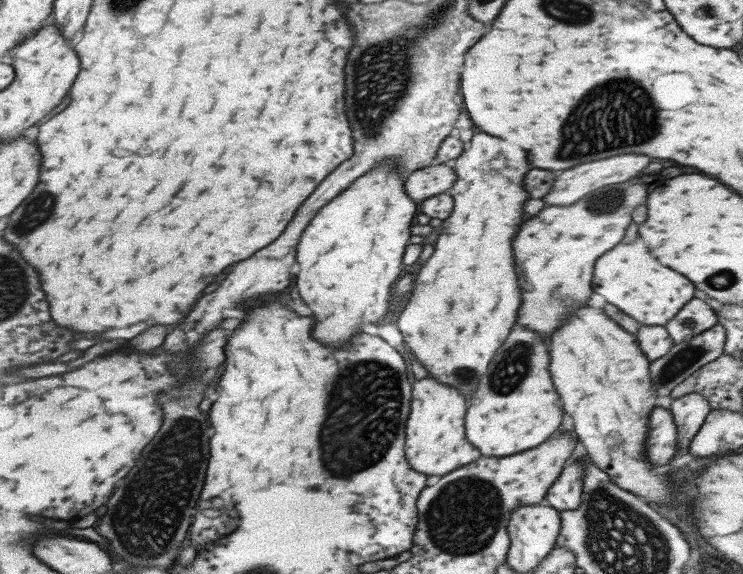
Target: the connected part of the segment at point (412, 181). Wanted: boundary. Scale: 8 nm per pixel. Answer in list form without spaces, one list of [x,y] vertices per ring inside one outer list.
[[[431,164],[427,168],[415,170],[403,178],[403,192],[413,200],[421,202],[425,198],[445,194],[457,180],[453,168],[447,164]]]

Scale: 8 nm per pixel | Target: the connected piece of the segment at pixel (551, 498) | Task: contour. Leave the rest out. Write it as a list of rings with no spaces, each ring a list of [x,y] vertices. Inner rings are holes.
[[[573,462],[563,468],[557,482],[553,482],[551,490],[543,502],[557,512],[577,510],[581,506],[581,488],[583,488],[583,470],[579,462]]]

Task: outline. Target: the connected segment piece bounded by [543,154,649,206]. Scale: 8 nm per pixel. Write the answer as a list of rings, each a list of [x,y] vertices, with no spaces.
[[[621,154],[621,156],[615,156],[615,158],[603,158],[603,160],[595,160],[595,162],[589,162],[589,164],[581,164],[581,166],[575,166],[573,170],[563,170],[561,174],[555,176],[549,192],[543,196],[543,202],[549,204],[549,206],[573,206],[573,202],[579,202],[583,200],[587,194],[593,194],[597,192],[599,188],[605,188],[605,186],[613,186],[613,184],[621,184],[629,178],[633,178],[641,168],[645,168],[649,162],[649,158],[645,156],[637,156],[637,154]]]

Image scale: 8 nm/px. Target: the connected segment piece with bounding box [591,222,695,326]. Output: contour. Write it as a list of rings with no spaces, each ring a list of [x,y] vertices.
[[[631,222],[619,246],[613,246],[599,258],[599,262],[595,262],[591,288],[595,294],[601,294],[605,302],[617,306],[641,326],[665,326],[681,310],[681,306],[693,300],[695,288],[691,282],[687,282],[687,278],[661,266],[649,254],[643,242],[639,242],[635,226],[637,224]]]

